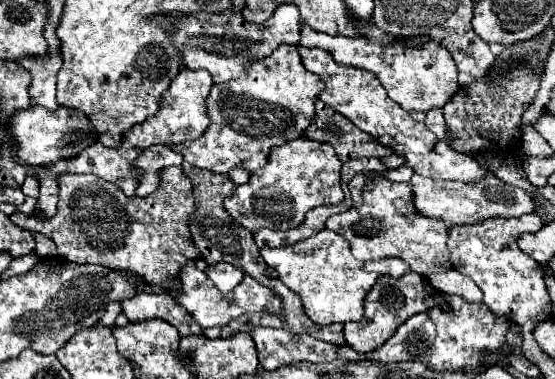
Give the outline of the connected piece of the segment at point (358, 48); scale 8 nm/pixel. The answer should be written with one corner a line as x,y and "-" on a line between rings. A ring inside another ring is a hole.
304,25
300,29
300,45
302,47
320,47
324,51
328,51
334,61
338,65
346,65
346,67
358,67
358,69
366,69
370,73
374,73
380,83
384,85
384,89
388,91
390,99
400,103
406,111
430,111
432,107
444,107
450,99
450,95
454,95
454,91
458,91
458,67
450,55
450,51
446,51
446,47
434,43
434,41
424,41
422,47
406,47
400,41
388,43
388,45
378,45
372,43
368,37
364,35
356,35
356,37
344,37
344,35
336,35
330,37
326,33
318,33
314,31
310,25

